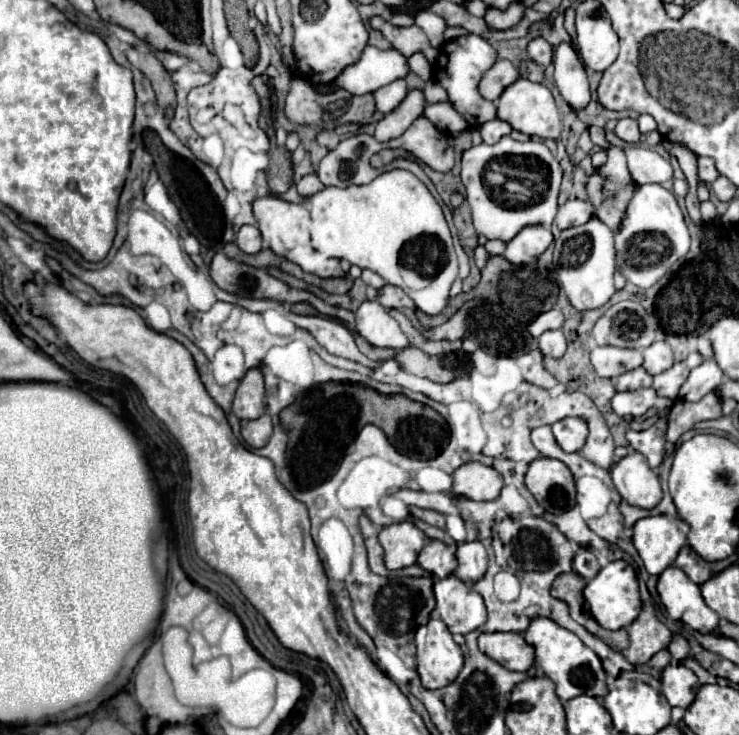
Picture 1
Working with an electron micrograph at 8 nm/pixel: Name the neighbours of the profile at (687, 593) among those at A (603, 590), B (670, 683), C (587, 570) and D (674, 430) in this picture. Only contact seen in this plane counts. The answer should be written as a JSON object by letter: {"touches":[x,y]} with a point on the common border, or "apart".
{"A":"apart","B":"apart","C":"apart","D":"apart"}

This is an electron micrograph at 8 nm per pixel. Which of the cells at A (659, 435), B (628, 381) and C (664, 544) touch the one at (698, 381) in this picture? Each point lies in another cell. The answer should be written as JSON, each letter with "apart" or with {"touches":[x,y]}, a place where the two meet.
{"A":"apart","B":"apart","C":"apart"}

